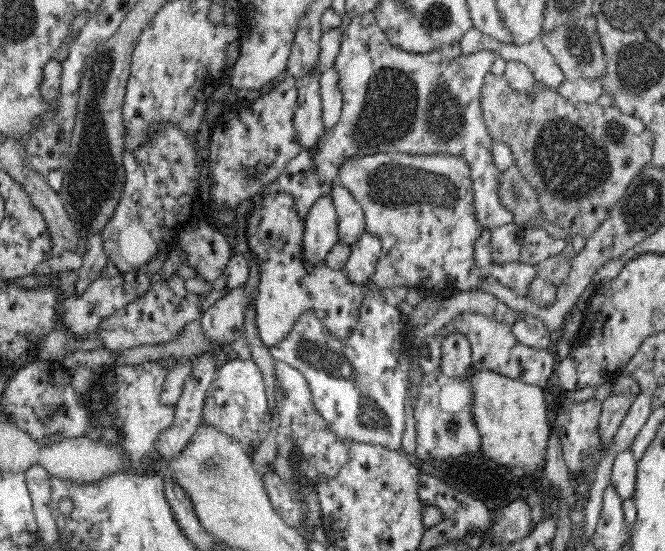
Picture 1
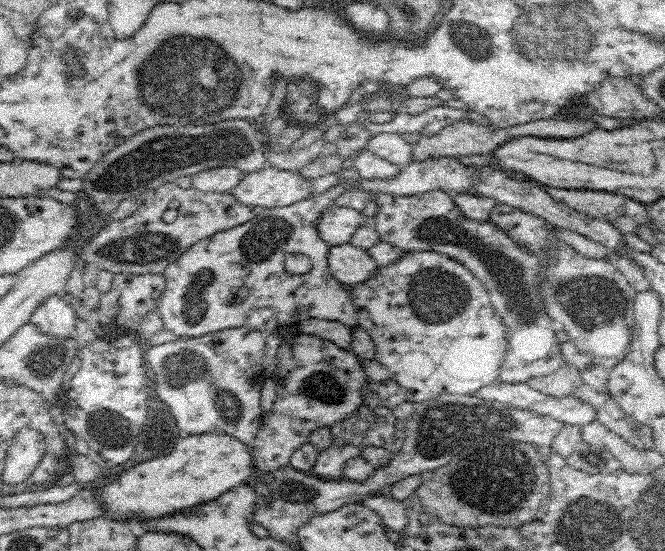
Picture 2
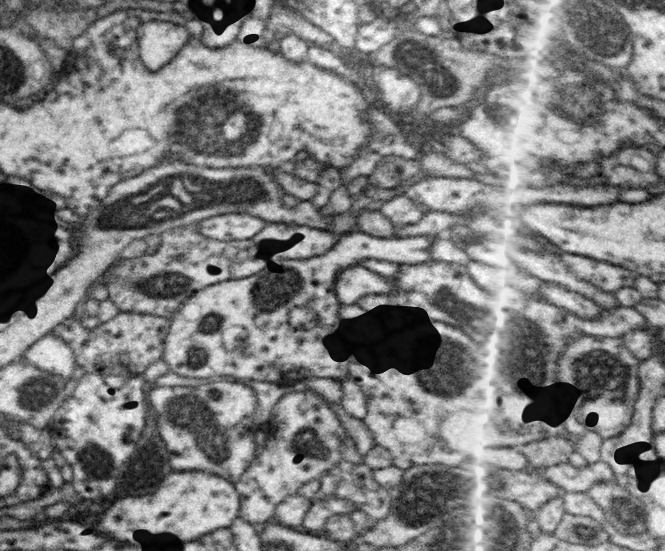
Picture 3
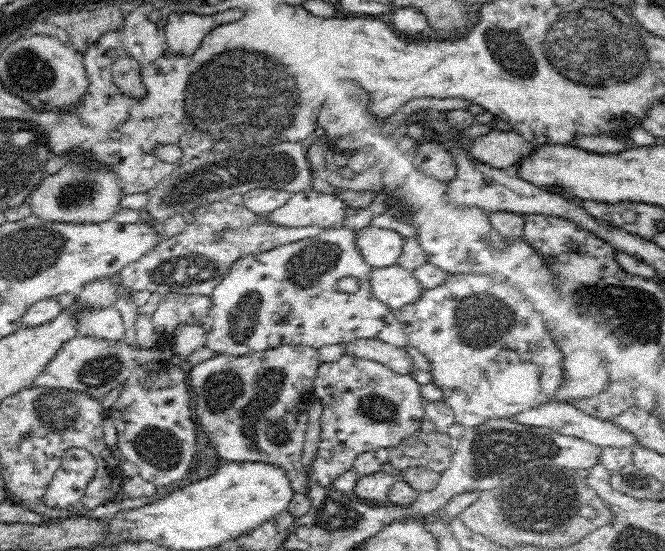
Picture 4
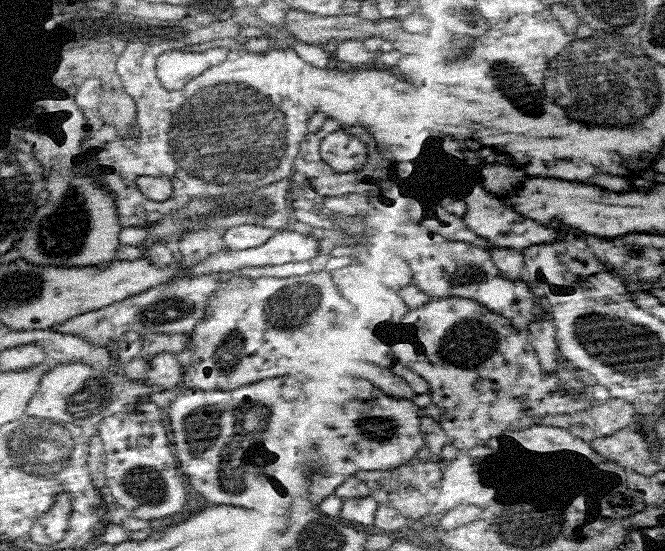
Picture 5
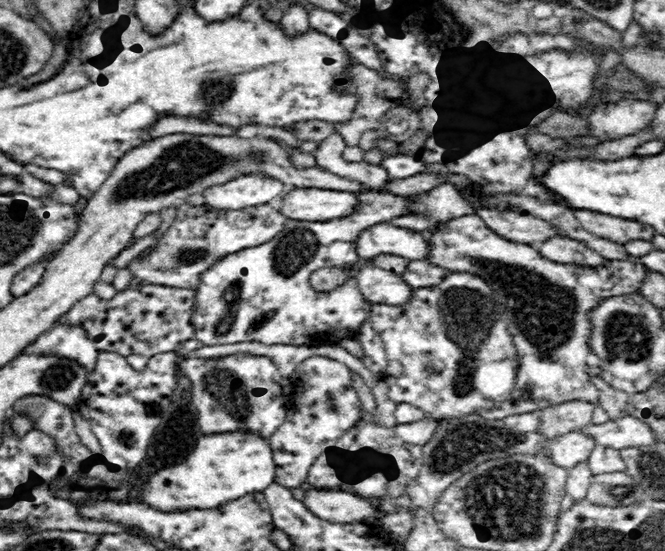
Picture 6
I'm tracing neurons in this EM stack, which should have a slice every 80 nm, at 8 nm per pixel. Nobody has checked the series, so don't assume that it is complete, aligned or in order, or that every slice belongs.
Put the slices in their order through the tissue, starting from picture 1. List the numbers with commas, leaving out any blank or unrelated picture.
1, 6, 3, 2, 4, 5

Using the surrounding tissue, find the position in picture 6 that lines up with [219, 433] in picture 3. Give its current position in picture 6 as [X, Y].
[245, 399]

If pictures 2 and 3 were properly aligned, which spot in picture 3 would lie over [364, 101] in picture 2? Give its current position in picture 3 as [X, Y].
[384, 163]

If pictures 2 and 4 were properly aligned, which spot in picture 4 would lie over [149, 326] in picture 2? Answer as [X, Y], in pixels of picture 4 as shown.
[199, 347]

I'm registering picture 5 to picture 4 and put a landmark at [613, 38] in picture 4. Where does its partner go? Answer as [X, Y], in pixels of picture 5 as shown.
[619, 73]

